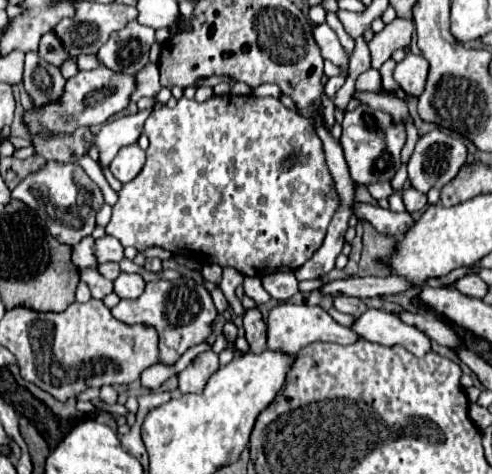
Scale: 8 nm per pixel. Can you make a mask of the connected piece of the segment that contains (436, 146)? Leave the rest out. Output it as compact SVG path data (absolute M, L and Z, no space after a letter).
M433 129L417 141L417 147L407 163L409 179L421 193L427 193L431 187L441 189L457 175L465 157L467 149L459 139Z

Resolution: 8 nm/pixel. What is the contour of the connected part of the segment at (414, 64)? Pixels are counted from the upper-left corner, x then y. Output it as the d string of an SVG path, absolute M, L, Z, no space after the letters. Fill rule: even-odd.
M407 53L407 57L397 63L395 71L393 71L393 79L409 93L409 95L415 95L419 97L423 93L423 87L425 87L425 79L427 79L427 69L429 69L429 63L423 55L413 55L413 53Z

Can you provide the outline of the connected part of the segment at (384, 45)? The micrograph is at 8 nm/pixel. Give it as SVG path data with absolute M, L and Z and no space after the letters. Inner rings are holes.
M395 17L393 21L395 21L395 25L391 25L391 23L385 25L385 29L381 33L375 33L375 37L367 43L371 49L375 67L381 67L395 49L407 47L411 41L415 23L411 19L401 19L401 17Z

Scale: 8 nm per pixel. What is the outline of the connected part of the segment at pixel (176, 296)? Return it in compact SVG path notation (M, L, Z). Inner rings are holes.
M183 275L173 281L167 279L149 281L141 297L121 299L119 305L111 309L111 313L115 319L129 325L143 323L155 327L159 333L159 359L165 365L173 365L187 349L203 343L211 335L213 321L217 317L211 293L189 275Z

